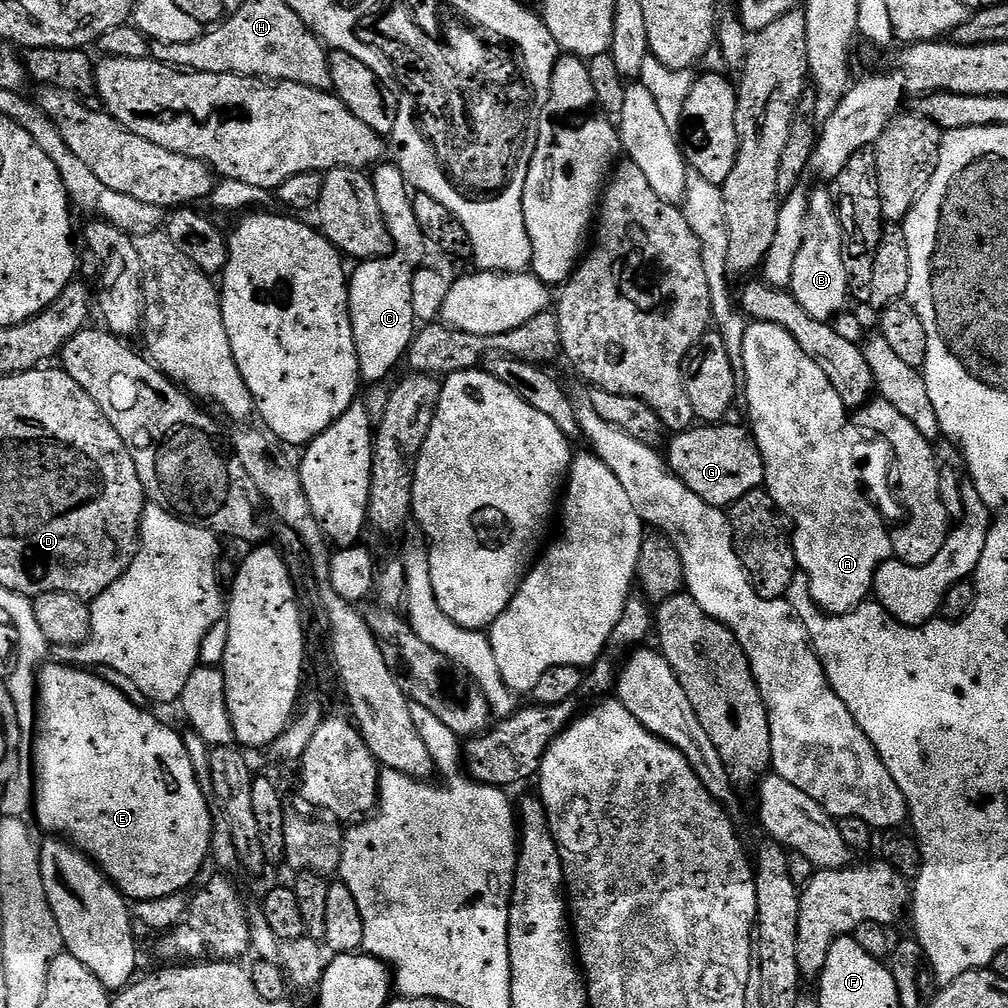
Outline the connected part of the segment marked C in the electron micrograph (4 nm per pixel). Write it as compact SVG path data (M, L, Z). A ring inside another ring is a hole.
M384 162L375 167L371 177L393 248L386 259L357 263L354 272L349 275L348 313L351 330L354 331L360 377L365 383L382 381L407 355L416 333L413 276L427 261L426 252L430 250L429 242L414 217L412 194L400 168L395 163Z

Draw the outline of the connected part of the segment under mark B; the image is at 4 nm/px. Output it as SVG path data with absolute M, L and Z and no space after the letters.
M824 188L813 191L808 198L808 229L802 242L802 250L798 250L798 258L794 261L794 274L790 289L792 297L810 314L825 322L845 311L849 303L850 293L846 278L846 262L844 261L844 235L840 225L840 214L836 210L833 193Z

